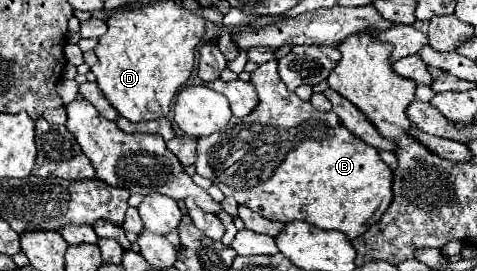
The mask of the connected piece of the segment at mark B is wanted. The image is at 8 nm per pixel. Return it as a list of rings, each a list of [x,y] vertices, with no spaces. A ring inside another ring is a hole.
[[[277,61],[259,65],[259,69],[251,73],[251,83],[259,91],[259,105],[243,119],[231,117],[221,131],[197,139],[197,173],[211,179],[223,195],[235,197],[237,203],[247,205],[271,221],[307,221],[319,229],[343,231],[349,239],[363,235],[371,225],[379,223],[393,201],[393,173],[381,161],[379,151],[351,135],[333,111],[317,111],[309,101],[289,91],[279,79]],[[257,75],[265,75],[267,85],[259,85]]]

